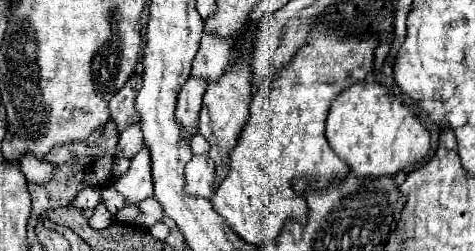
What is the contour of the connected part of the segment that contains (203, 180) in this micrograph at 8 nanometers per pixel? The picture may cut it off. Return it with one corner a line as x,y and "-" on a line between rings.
195,155
185,167
185,193
211,199
215,193
215,163
209,155

